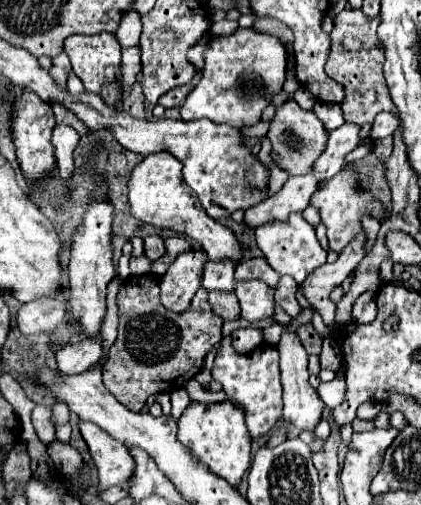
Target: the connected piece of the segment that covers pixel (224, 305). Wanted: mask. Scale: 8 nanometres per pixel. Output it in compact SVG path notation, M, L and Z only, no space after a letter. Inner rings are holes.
M209 291L209 301L211 301L213 311L223 321L239 319L239 301L237 301L235 293L211 293Z

